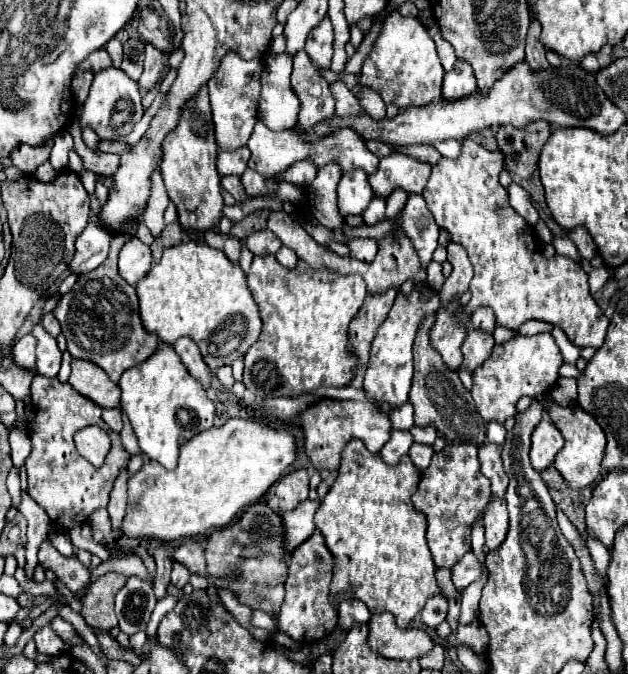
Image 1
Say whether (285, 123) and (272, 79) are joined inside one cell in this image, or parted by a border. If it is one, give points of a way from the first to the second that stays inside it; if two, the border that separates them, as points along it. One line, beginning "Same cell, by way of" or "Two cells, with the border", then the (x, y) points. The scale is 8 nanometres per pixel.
Same cell, by way of (278, 99)

